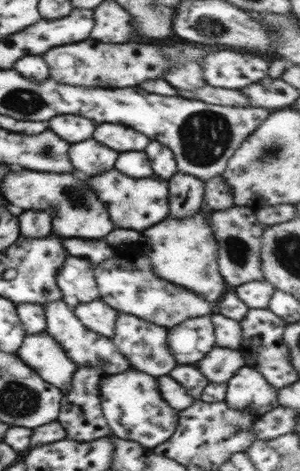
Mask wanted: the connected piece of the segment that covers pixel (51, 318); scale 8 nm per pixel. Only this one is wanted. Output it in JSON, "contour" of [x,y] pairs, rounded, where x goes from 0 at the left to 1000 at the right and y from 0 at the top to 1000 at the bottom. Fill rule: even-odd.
{"contour":[[[177,637],[143,650],[153,669],[153,705],[203,730],[260,781],[283,775],[337,779],[350,796],[403,792],[440,781],[430,766],[383,739],[377,722],[290,699],[243,667],[243,656],[210,637]]]}

